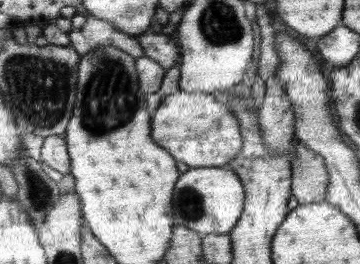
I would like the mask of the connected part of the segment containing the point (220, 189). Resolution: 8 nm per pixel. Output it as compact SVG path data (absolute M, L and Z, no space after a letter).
M224 165L223 167L210 167L210 168L190 168L188 172L182 173L182 176L178 178L176 188L173 192L173 216L176 220L176 224L185 226L194 232L198 232L201 235L206 234L229 234L240 214L242 214L242 206L245 201L245 190L242 188L242 183L238 175Z

